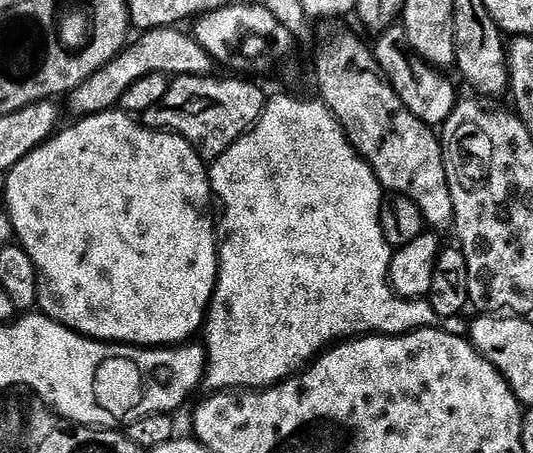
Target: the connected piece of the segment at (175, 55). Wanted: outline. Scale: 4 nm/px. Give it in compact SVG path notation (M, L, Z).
M166 26L160 30L148 30L138 35L139 39L124 46L123 51L114 58L105 68L101 68L85 84L81 84L69 95L71 110L75 116L88 114L104 114L107 110L116 109L125 96L125 88L141 80L141 76L150 74L165 74L180 78L181 76L208 77L211 69L216 69L217 63L201 48L199 41L190 33L182 34L182 29Z

